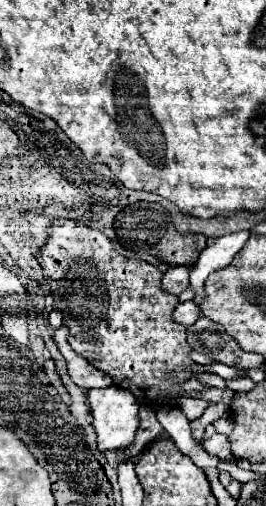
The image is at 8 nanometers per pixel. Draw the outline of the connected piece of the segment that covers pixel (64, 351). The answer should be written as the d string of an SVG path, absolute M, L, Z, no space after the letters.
M62 324L62 328L56 330L54 340L56 340L56 344L58 344L60 354L62 354L64 360L66 360L68 376L72 378L72 382L78 384L80 388L86 388L86 390L112 386L112 384L114 384L112 378L110 378L108 374L100 372L98 368L94 368L94 366L92 366L90 362L86 362L80 354L76 354L76 352L70 348L66 336L68 336L68 328L66 328L66 324Z

